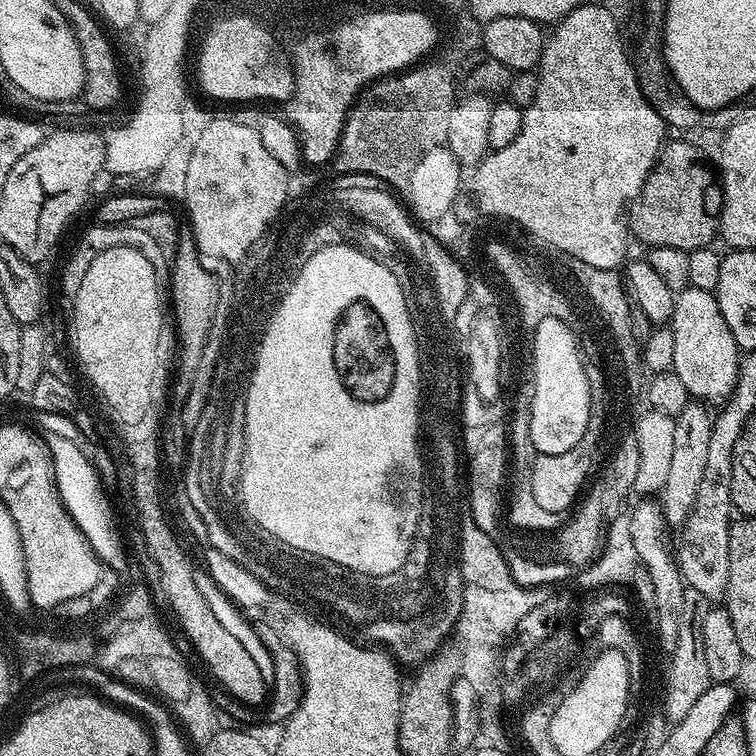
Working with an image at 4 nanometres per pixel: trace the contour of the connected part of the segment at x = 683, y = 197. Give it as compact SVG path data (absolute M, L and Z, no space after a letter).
M673 144L664 160L656 160L652 172L646 178L634 207L630 212L630 232L649 249L673 248L693 252L707 248L718 236L718 220L708 209L708 191L714 184L714 172L708 169L709 161L699 157L693 148L685 144Z

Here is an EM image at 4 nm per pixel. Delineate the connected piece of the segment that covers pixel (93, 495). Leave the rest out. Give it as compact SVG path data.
M45 432L42 439L44 445L52 455L52 465L56 475L56 485L60 491L62 502L66 510L72 515L72 520L84 537L90 542L90 546L96 552L101 565L109 569L122 567L123 561L120 555L120 547L117 547L117 521L114 519L114 508L108 505L108 496L100 485L100 476L96 473L94 465L88 461L88 456L81 449L79 443L70 442L61 435Z

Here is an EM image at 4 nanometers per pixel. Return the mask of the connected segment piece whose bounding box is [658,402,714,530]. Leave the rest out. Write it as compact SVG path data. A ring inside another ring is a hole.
M703 402L688 403L674 418L674 451L670 461L670 475L666 477L666 486L658 494L664 523L669 529L676 530L685 524L694 506L694 498L698 494L698 485L702 483L702 473L706 467L713 419L709 405Z

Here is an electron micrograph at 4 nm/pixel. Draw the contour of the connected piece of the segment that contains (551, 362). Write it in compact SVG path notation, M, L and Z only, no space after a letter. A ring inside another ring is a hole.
M544 317L531 332L532 357L535 359L535 395L530 418L530 442L535 451L542 455L565 454L582 442L588 424L591 423L591 383L588 380L586 361L581 353L576 333L571 324L558 317Z

